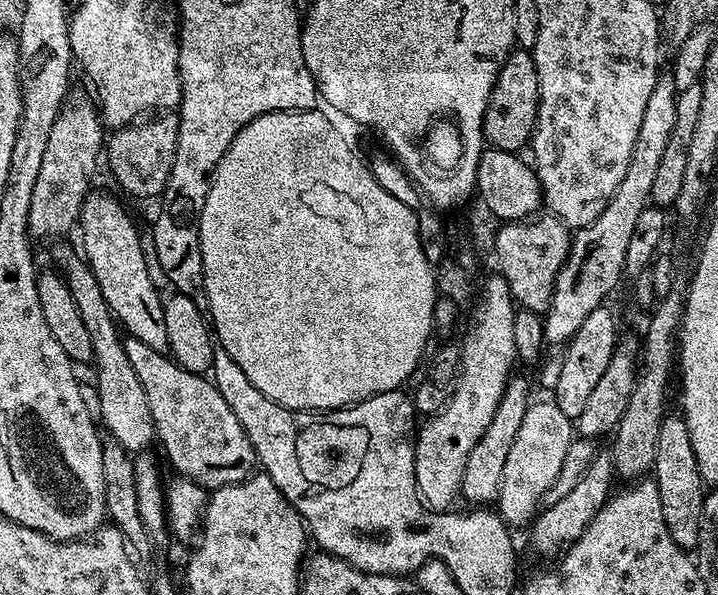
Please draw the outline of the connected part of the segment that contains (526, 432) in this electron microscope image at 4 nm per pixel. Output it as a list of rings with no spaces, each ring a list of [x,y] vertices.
[[[555,402],[529,403],[526,418],[522,418],[522,426],[514,438],[510,455],[506,457],[506,466],[502,469],[498,513],[505,524],[527,525],[537,515],[550,486],[554,486],[562,470],[562,462],[566,462],[566,450],[570,450],[573,439],[574,422],[562,414],[562,410],[558,410]]]

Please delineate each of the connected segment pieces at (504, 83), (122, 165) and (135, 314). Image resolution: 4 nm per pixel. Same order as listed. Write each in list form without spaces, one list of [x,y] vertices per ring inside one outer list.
[[[513,50],[494,82],[494,90],[486,106],[484,138],[487,147],[497,148],[503,152],[523,153],[523,148],[525,151],[532,142],[539,101],[538,70],[534,66],[531,51]]]
[[[168,110],[155,118],[133,122],[124,128],[115,129],[107,137],[106,164],[108,160],[108,168],[122,191],[129,192],[140,200],[148,200],[151,196],[159,197],[163,193],[170,178],[170,170],[174,166],[179,125],[179,115],[175,111]]]
[[[89,191],[88,197],[82,202],[78,221],[80,244],[84,247],[82,256],[88,271],[94,274],[98,290],[102,290],[102,298],[106,298],[106,306],[117,325],[128,336],[150,346],[150,350],[167,353],[164,300],[161,289],[150,282],[150,270],[146,270],[145,241],[140,240],[140,232],[135,222],[128,217],[127,210],[114,197],[96,191]]]

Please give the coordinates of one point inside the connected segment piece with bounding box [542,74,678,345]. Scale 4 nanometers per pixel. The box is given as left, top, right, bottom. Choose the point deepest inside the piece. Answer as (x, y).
(595, 262)

